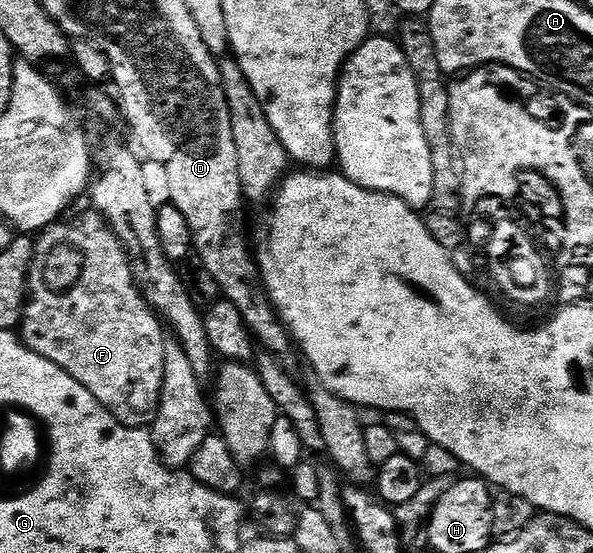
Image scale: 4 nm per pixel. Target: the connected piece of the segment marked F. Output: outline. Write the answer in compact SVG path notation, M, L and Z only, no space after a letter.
M91 215L73 224L49 224L35 237L18 336L34 354L54 362L54 366L86 386L86 390L94 394L94 398L107 412L118 416L124 424L140 426L149 414L155 413L160 402L164 377L165 329L160 317L149 308L136 287L128 256L120 240L99 215Z

